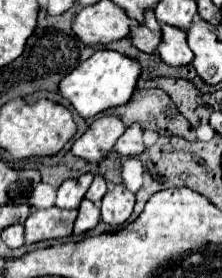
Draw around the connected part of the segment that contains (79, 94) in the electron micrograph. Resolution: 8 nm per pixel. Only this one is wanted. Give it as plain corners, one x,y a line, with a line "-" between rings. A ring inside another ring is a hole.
98,50
86,62
76,66
70,74
62,78
58,84
58,92
74,106
74,110
82,118
94,118
96,114
122,106
130,100
132,92
136,90
136,80
140,76
140,64
128,56
116,54
112,50

